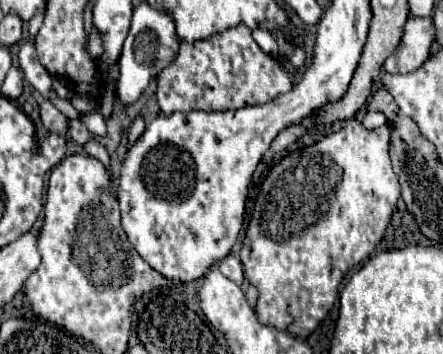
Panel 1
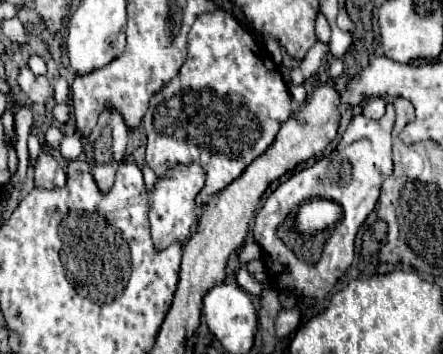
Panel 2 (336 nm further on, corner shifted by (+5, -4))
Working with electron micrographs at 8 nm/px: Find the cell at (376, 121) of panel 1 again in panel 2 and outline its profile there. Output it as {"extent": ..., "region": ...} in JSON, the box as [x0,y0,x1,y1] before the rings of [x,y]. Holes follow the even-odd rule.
{"extent":[362,98,386,118],"region":[[[368,98],[362,106],[362,114],[368,118],[382,118],[384,116],[384,108],[386,108],[386,100],[384,98]]]}

